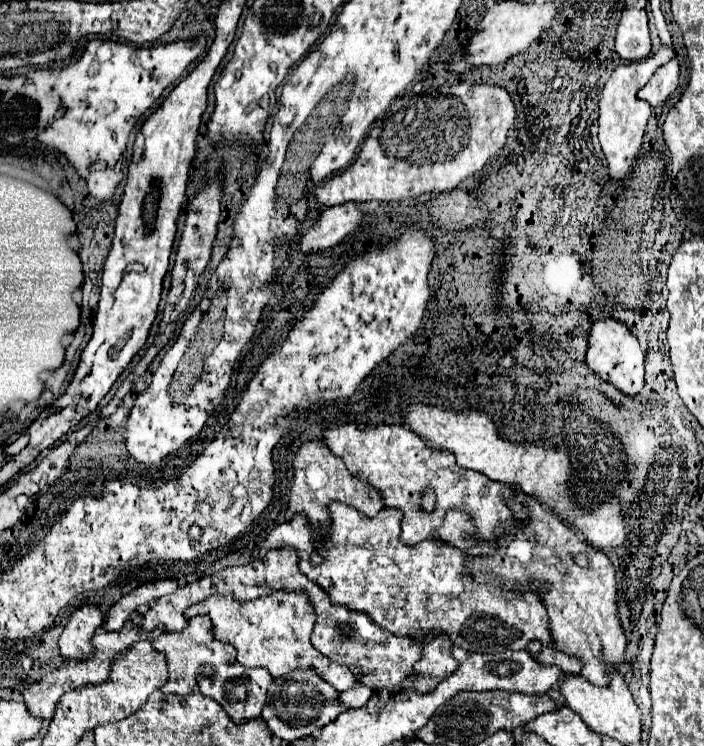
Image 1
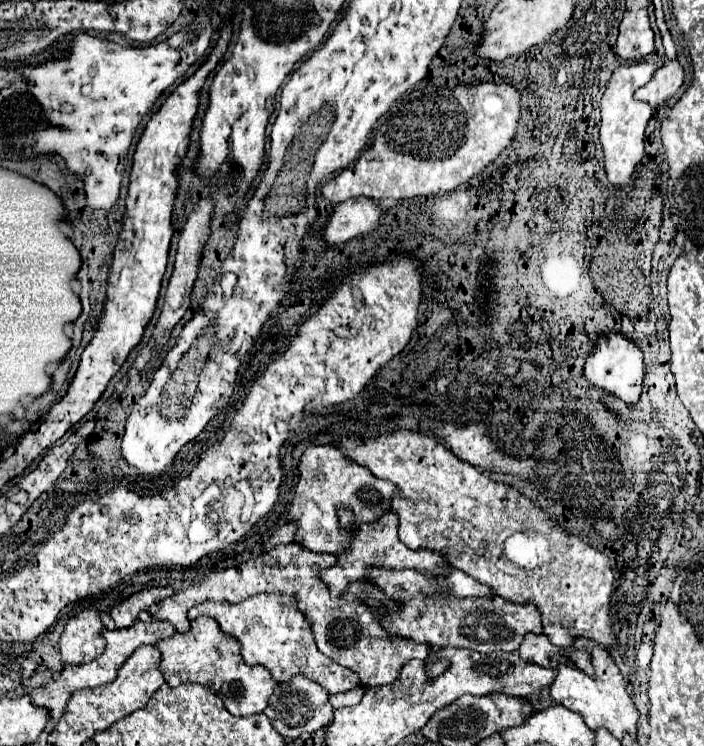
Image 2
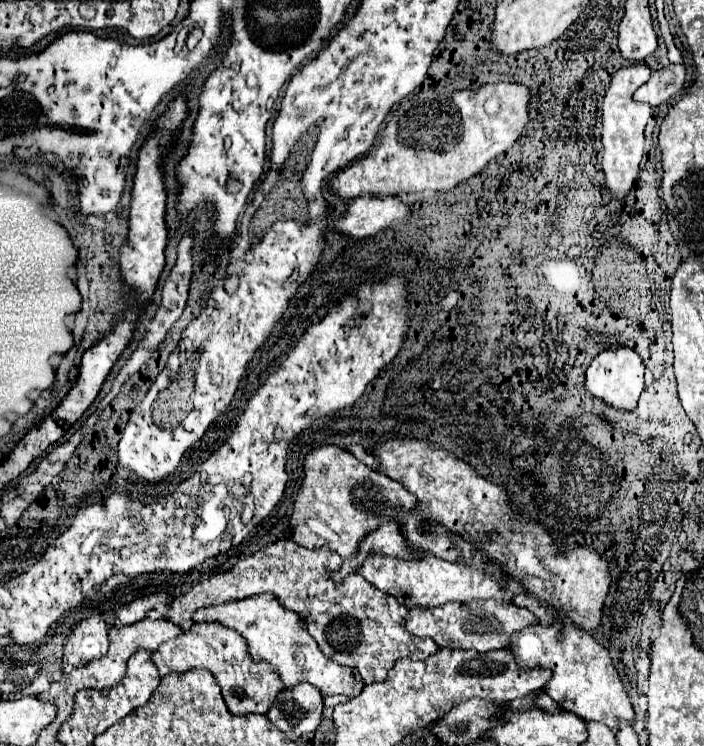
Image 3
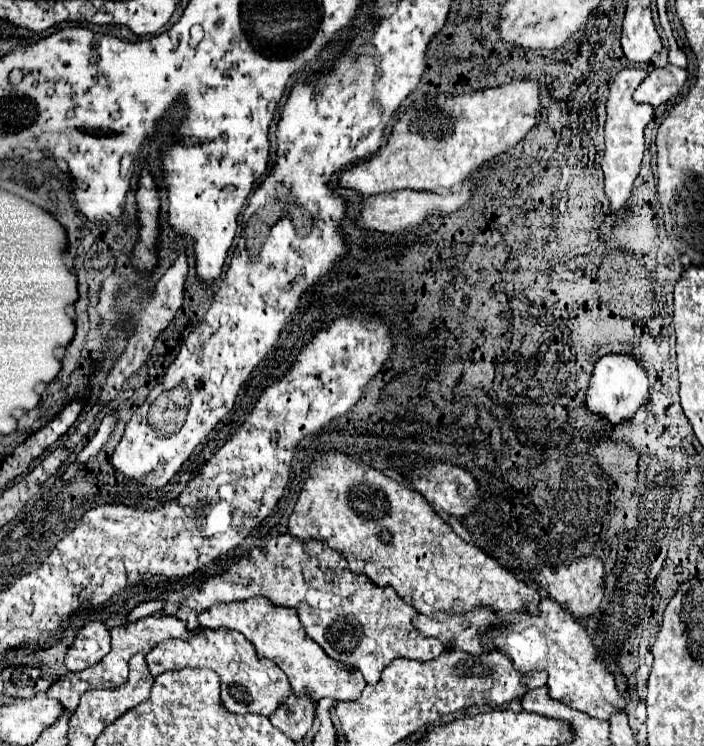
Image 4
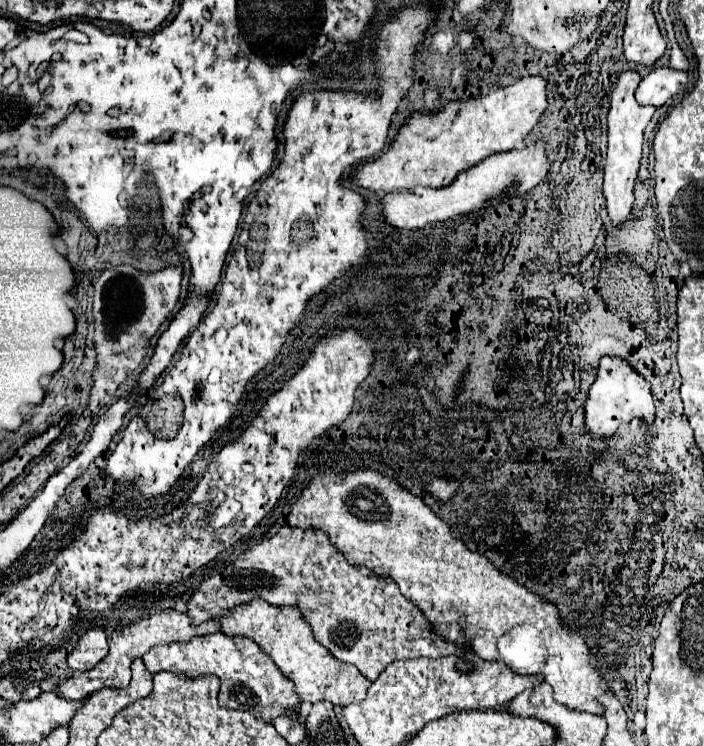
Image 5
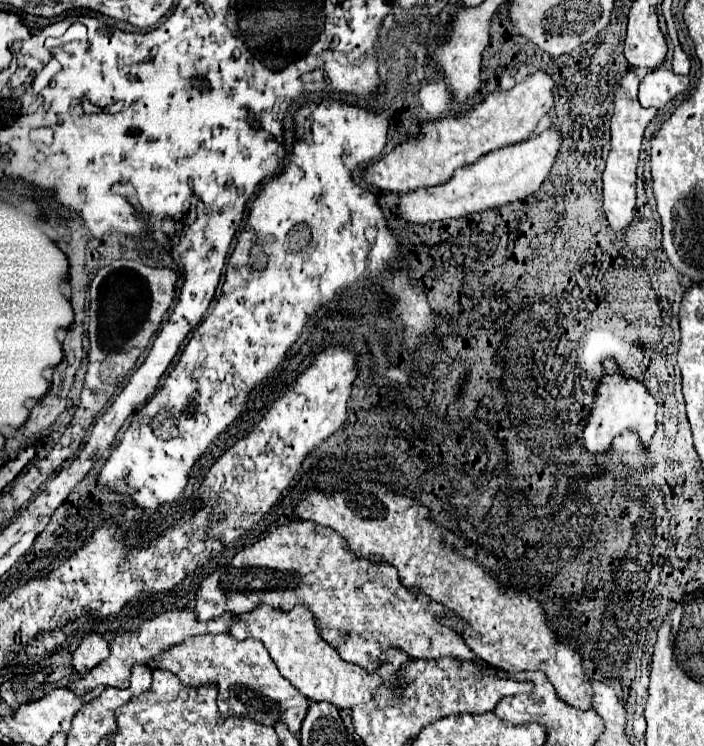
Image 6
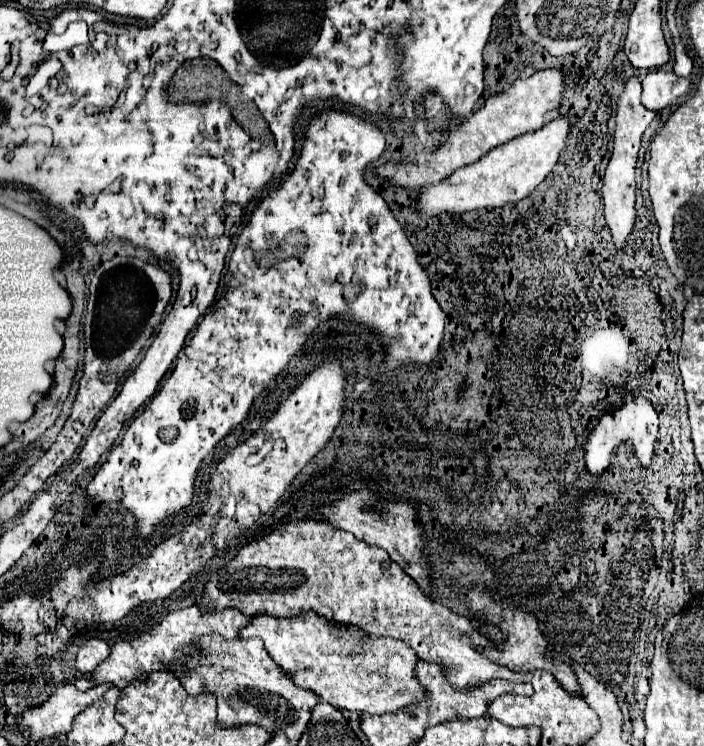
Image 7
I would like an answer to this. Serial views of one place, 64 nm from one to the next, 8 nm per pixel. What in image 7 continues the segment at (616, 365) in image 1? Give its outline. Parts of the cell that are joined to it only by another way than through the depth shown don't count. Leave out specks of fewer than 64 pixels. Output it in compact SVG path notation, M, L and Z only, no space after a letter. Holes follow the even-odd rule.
M626 398L624 406L620 410L614 410L612 414L604 414L600 418L600 422L596 424L596 428L592 430L592 434L586 440L586 470L592 478L600 480L604 476L604 472L610 466L610 460L616 452L618 446L632 442L634 446L634 454L640 460L640 464L644 468L650 466L650 460L654 456L654 448L656 448L656 434L658 434L658 414L652 408L652 404L644 398Z

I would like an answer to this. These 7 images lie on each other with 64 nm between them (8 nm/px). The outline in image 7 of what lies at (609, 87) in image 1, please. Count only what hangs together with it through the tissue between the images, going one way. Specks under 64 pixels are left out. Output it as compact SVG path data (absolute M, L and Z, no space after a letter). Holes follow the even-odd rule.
M630 78L626 84L626 90L618 102L614 148L612 148L612 158L610 158L606 174L604 174L604 188L602 188L602 192L604 192L604 218L606 218L606 224L610 228L616 250L624 250L624 246L630 238L630 232L634 228L634 218L636 218L636 210L634 210L634 198L636 198L634 196L634 188L636 188L634 168L636 168L636 160L638 160L640 138L656 116L656 112L644 108L644 104L640 102L640 92L642 92L642 84L636 78Z

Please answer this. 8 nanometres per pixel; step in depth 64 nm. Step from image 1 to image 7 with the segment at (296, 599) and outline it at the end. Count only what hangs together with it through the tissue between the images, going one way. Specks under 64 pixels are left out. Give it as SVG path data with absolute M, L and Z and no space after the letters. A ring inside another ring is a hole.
M304 612L296 618L274 618L268 614L254 616L254 620L240 632L242 638L258 636L264 640L264 646L272 660L282 666L282 670L292 676L292 680L300 688L308 688L320 696L320 700L336 706L346 708L362 714L392 714L400 712L406 706L418 704L420 700L428 698L428 692L422 688L420 680L416 680L416 664L418 656L404 644L402 640L394 638L378 638L378 636L362 636L362 632L356 632L356 628L344 628L338 624L332 624L332 620L324 620L324 616L318 616L314 612Z

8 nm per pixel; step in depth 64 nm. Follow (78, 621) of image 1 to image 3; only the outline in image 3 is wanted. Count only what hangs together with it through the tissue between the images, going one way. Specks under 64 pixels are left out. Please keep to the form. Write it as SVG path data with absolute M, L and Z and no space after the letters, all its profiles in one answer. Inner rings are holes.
M90 616L72 628L72 636L68 636L68 640L64 644L64 664L70 668L80 668L80 666L104 656L104 652L108 652L108 626L104 624L104 620L100 616Z

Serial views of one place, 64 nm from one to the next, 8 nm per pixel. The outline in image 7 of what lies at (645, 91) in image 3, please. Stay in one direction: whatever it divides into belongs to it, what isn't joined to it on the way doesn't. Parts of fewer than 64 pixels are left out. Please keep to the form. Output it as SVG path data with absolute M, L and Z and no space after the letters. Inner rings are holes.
M656 70L642 80L642 88L642 104L648 110L658 112L688 92L688 78L680 78L674 72Z

